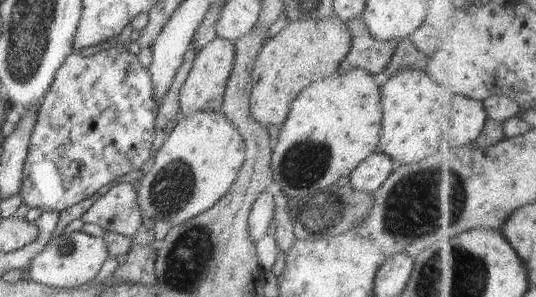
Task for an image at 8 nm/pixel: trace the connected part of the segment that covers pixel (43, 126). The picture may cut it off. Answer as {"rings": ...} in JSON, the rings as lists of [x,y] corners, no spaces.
{"rings":[[[118,44],[95,52],[93,56],[71,53],[57,70],[38,107],[38,121],[30,136],[23,165],[19,192],[23,204],[42,211],[61,212],[85,198],[91,198],[117,178],[141,169],[151,159],[158,108],[157,100],[153,100],[153,85],[148,69],[141,65],[137,55],[128,51],[125,45]]]}

